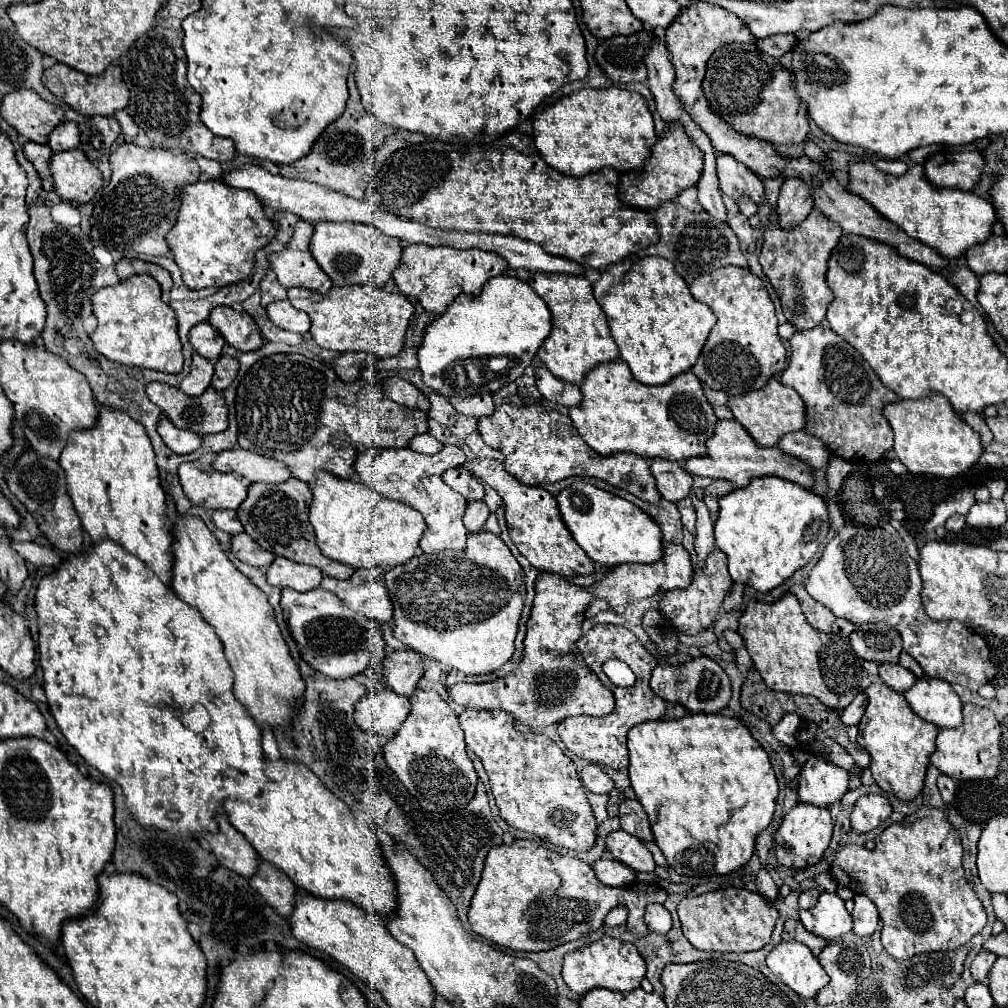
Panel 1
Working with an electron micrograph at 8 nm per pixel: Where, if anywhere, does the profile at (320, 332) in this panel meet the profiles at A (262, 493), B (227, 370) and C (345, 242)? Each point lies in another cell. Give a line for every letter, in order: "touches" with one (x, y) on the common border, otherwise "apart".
A: apart
B: apart
C: touches (359, 283)

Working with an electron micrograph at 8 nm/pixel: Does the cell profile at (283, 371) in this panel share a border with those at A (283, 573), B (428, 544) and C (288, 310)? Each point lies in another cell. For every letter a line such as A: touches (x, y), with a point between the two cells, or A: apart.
A: apart
B: touches (377, 449)
C: apart

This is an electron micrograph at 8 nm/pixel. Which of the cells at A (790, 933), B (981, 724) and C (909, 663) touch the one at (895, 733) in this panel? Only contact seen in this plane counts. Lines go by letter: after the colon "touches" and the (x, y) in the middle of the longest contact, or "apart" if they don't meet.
A: apart
B: touches (934, 746)
C: apart

